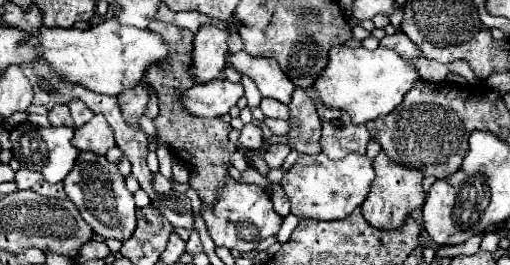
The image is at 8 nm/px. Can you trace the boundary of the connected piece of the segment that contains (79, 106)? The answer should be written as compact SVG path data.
M81 100L69 102L69 108L71 108L71 116L73 116L73 120L75 120L75 128L83 126L83 124L93 116L93 112L91 112Z

